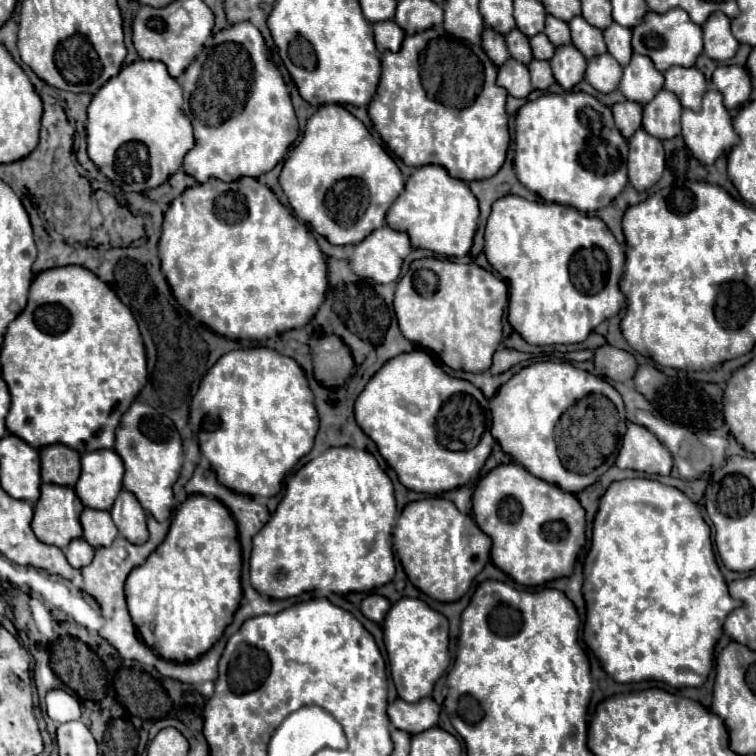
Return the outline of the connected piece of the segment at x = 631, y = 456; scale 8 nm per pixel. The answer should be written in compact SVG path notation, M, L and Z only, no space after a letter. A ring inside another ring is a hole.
M629 422L615 462L619 468L633 468L647 474L669 476L673 458L671 452L647 428Z

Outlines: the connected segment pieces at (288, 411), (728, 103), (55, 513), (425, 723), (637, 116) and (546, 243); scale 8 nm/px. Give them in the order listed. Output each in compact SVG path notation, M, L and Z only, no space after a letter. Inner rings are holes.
M253 348L231 350L207 370L191 400L189 426L223 486L269 498L279 494L285 474L313 448L319 420L299 364L275 350Z
M717 66L713 72L713 84L723 94L723 104L727 110L739 108L749 100L751 78L741 66Z
M41 484L41 498L35 504L33 532L35 536L57 548L65 548L83 534L79 514L75 512L77 494L69 486Z
M423 698L415 704L407 704L405 700L395 700L387 708L387 716L391 724L409 734L419 734L439 720L439 704L433 698Z
M625 100L625 102L619 102L613 106L615 124L625 138L631 138L641 128L641 110L643 110L643 106L637 102L631 102L631 100Z
M519 196L499 198L493 204L493 212L487 220L485 256L489 264L507 280L509 284L509 312L507 312L509 324L529 344L545 346L545 344L583 342L595 326L599 326L605 318L615 316L625 304L625 296L619 290L619 278L623 274L623 264L625 264L623 246L615 240L615 236L611 234L611 230L601 218L589 218L577 208L553 204L553 202L529 202ZM579 246L599 246L607 254L611 270L609 270L609 280L599 294L593 294L593 296L577 294L575 286L571 284L569 263Z

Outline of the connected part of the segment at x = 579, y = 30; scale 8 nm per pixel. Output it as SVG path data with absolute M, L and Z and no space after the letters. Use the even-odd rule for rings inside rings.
M575 16L569 22L571 28L571 40L575 44L575 48L589 60L591 56L599 56L603 52L607 52L605 40L603 40L603 32L591 24L587 24L587 20L583 20L583 16Z

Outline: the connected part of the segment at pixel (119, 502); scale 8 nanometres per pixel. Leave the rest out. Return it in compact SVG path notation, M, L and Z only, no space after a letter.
M129 490L119 492L119 496L111 508L111 516L113 516L115 526L119 528L119 534L123 538L127 538L129 542L143 544L149 538L145 510L133 492L129 492Z

